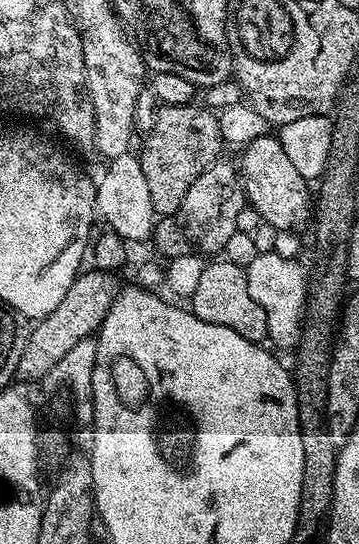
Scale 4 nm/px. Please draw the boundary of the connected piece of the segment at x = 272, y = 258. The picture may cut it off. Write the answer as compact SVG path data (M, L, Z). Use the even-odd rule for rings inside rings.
M260 251L245 268L248 279L248 295L264 307L268 315L266 336L275 350L293 350L301 339L303 318L306 311L307 270L297 265L294 257L285 257L275 251ZM278 348L278 349L277 349Z

